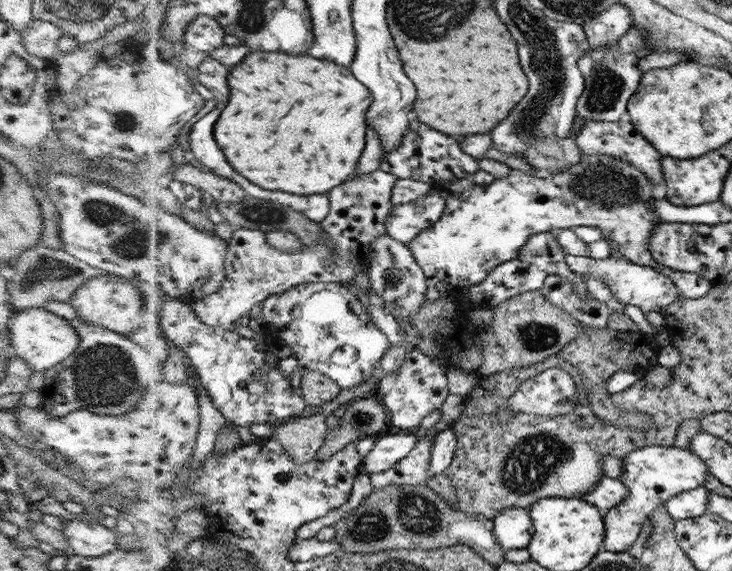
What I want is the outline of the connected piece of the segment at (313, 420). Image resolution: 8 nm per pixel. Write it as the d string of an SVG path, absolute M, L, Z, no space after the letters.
M298 416L278 424L270 438L282 442L297 463L306 464L317 458L330 430L331 426L323 416Z

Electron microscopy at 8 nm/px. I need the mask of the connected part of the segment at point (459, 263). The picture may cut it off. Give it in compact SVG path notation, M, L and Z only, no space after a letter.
M581 154L582 162L570 166L567 170L549 174L527 174L520 170L512 170L508 176L495 179L490 185L475 183L472 177L458 178L455 182L438 183L438 194L444 198L447 210L434 226L423 230L415 240L408 243L416 263L423 268L427 275L427 298L457 299L462 297L472 285L484 282L487 275L492 273L502 263L519 257L519 250L527 244L528 238L534 233L542 233L561 229L573 229L576 226L594 226L599 228L604 239L614 242L618 252L629 262L639 266L654 267L675 281L679 288L681 299L699 299L711 292L713 283L694 272L681 272L659 264L651 254L650 240L652 230L663 220L652 209L653 198L660 198L662 192L656 190L656 185L626 160L605 156L604 154Z

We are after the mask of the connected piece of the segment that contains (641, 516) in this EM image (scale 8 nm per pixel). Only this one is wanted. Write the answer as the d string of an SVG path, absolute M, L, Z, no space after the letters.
M654 445L632 450L626 458L622 458L622 476L619 478L628 487L628 498L615 509L605 512L607 538L603 542L603 550L626 551L628 546L634 544L644 521L657 510L658 505L678 493L702 487L709 473L707 462L690 449Z

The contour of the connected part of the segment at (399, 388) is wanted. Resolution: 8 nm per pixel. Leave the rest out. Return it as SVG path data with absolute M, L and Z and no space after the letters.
M413 348L402 362L400 370L396 374L386 375L381 380L376 396L387 407L391 416L391 428L404 430L420 425L428 413L440 410L449 393L446 371L436 360L424 356L418 348Z

